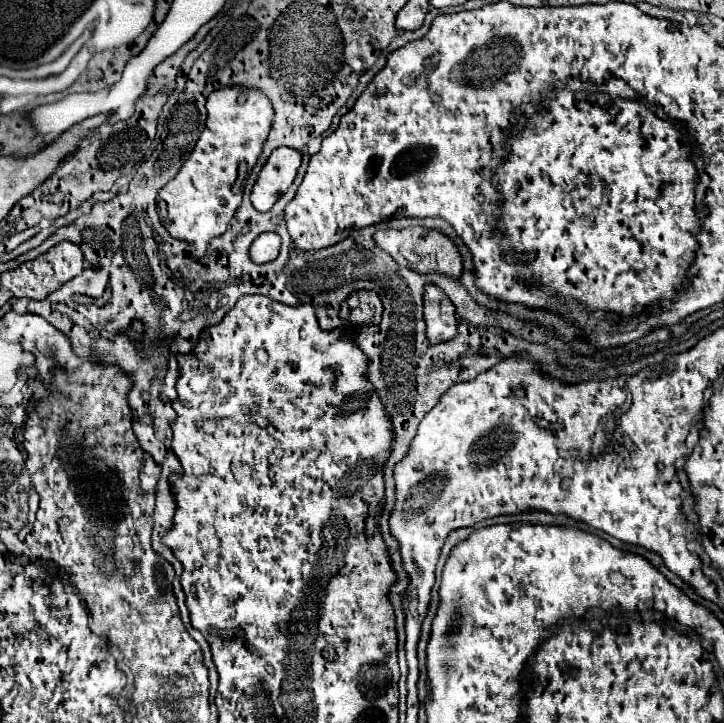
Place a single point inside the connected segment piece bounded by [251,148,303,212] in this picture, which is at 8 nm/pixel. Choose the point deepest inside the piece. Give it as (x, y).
(278, 174)

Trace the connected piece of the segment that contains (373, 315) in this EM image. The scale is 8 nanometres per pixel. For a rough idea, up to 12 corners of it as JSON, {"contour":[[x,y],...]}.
{"contour":[[371,290],[349,294],[339,316],[351,326],[378,325],[383,305]]}

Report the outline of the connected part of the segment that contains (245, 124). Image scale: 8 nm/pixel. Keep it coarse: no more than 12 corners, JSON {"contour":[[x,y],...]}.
{"contour":[[245,86],[207,96],[205,132],[159,192],[173,238],[205,250],[241,204],[271,100]]}

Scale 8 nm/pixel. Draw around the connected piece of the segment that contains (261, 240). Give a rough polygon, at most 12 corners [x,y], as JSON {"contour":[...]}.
{"contour":[[261,234],[251,258],[265,264],[279,256],[279,234]]}

